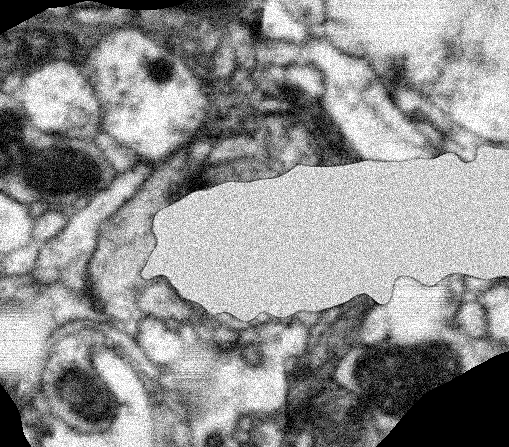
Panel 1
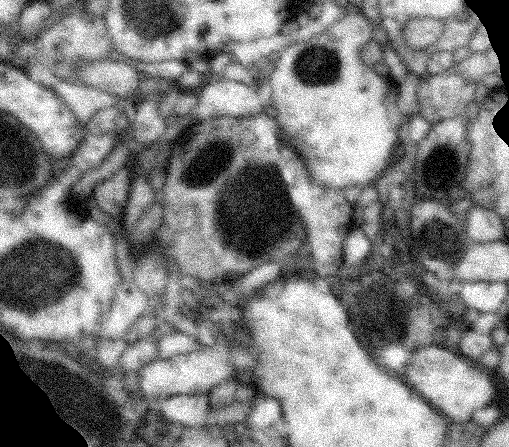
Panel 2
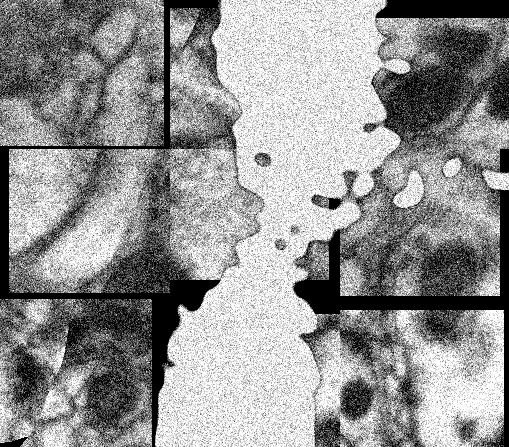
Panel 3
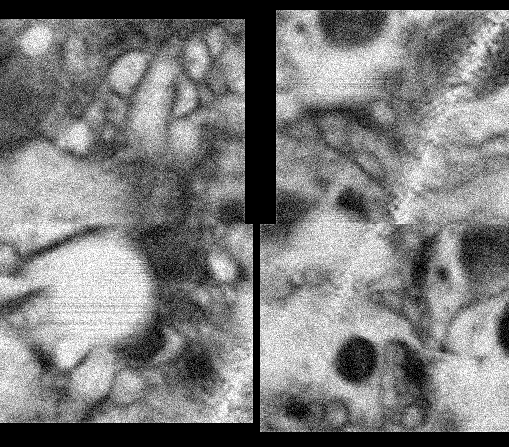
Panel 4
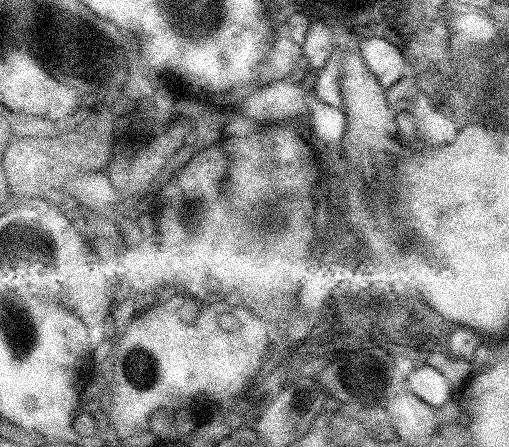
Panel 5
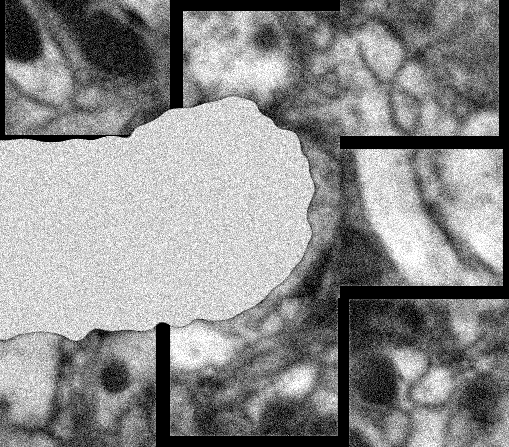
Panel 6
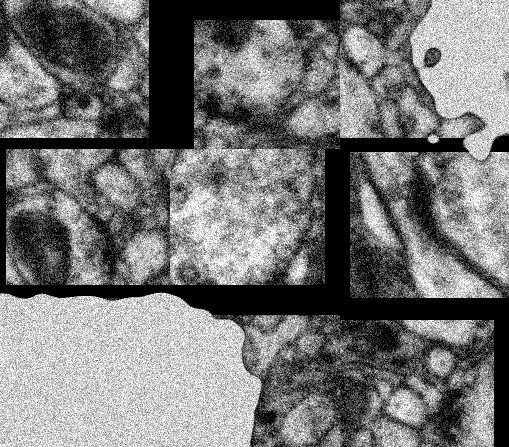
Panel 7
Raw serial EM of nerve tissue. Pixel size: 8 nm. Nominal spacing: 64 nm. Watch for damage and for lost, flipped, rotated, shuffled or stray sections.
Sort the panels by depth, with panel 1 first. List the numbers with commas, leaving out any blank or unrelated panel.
1, 6, 3, 7, 5, 4, 2

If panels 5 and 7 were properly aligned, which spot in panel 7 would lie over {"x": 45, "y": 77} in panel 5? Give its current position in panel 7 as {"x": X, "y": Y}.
{"x": 33, "y": 65}

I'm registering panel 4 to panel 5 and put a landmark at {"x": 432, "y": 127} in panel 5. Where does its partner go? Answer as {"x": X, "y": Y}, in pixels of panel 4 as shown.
{"x": 80, "y": 138}

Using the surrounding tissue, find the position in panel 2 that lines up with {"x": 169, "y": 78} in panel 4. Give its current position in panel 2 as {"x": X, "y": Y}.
{"x": 168, "y": 370}

